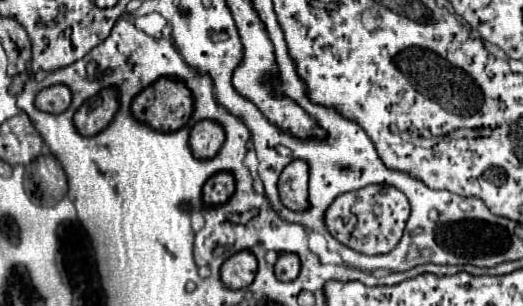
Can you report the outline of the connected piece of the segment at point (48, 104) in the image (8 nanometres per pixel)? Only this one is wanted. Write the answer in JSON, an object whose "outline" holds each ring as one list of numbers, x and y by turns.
{"outline":[[63,84,49,86,41,90,35,98,35,106,41,112,49,112,49,114,61,114,69,108,69,104,71,104,71,90]]}

